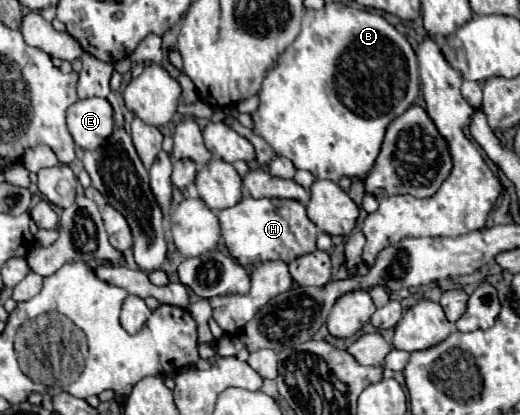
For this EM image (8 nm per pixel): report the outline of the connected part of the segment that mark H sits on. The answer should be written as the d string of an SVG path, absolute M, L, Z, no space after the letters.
M244 197L238 205L222 209L218 213L222 237L230 251L230 255L242 265L248 267L254 261L284 261L290 263L310 251L316 249L318 227L308 219L306 207L294 199L278 199L278 197Z

